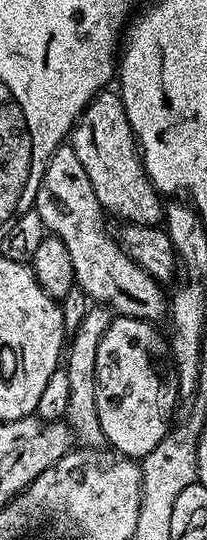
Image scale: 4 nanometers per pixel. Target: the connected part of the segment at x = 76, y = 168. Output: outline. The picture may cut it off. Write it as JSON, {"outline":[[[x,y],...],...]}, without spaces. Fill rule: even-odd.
{"outline":[[[61,145],[44,165],[34,209],[42,217],[45,232],[57,235],[70,253],[76,286],[88,294],[93,304],[111,309],[117,316],[157,321],[169,314],[170,303],[161,284],[146,273],[124,252],[117,236],[104,228],[106,212],[90,185],[90,176],[82,169],[78,153],[70,145]]]}

